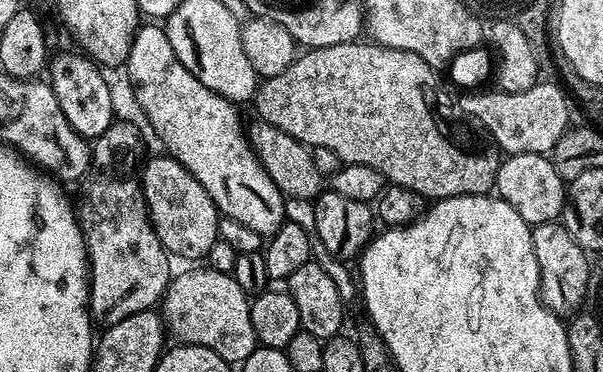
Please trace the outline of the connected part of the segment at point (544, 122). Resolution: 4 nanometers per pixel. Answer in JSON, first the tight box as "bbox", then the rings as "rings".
{"bbox":[461,80,572,155],"rings":[[[543,80],[526,91],[511,93],[466,91],[461,94],[463,96],[462,109],[468,116],[475,117],[490,132],[491,139],[499,145],[497,148],[503,154],[540,153],[546,155],[553,151],[556,143],[566,134],[566,131],[560,131],[560,129],[569,129],[572,125],[569,101],[571,98],[567,90],[561,84],[558,85]]]}

